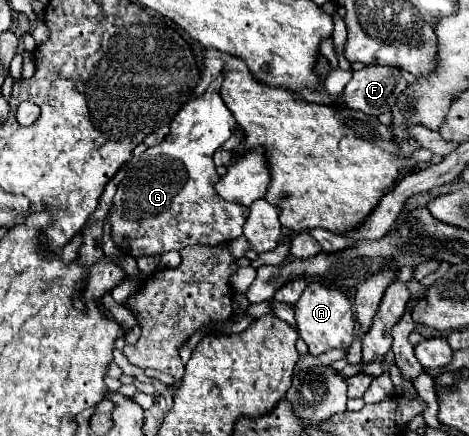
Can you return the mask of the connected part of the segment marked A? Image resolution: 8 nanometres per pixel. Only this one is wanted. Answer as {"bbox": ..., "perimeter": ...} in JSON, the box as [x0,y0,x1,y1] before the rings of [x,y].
{"bbox":[296,282,356,356],"perimeter":[[[310,282],[310,286],[306,286],[302,298],[296,304],[296,324],[298,324],[298,334],[308,344],[308,352],[312,356],[320,356],[322,352],[332,348],[348,350],[354,340],[356,322],[348,296],[338,290],[330,290],[320,282]]]}

